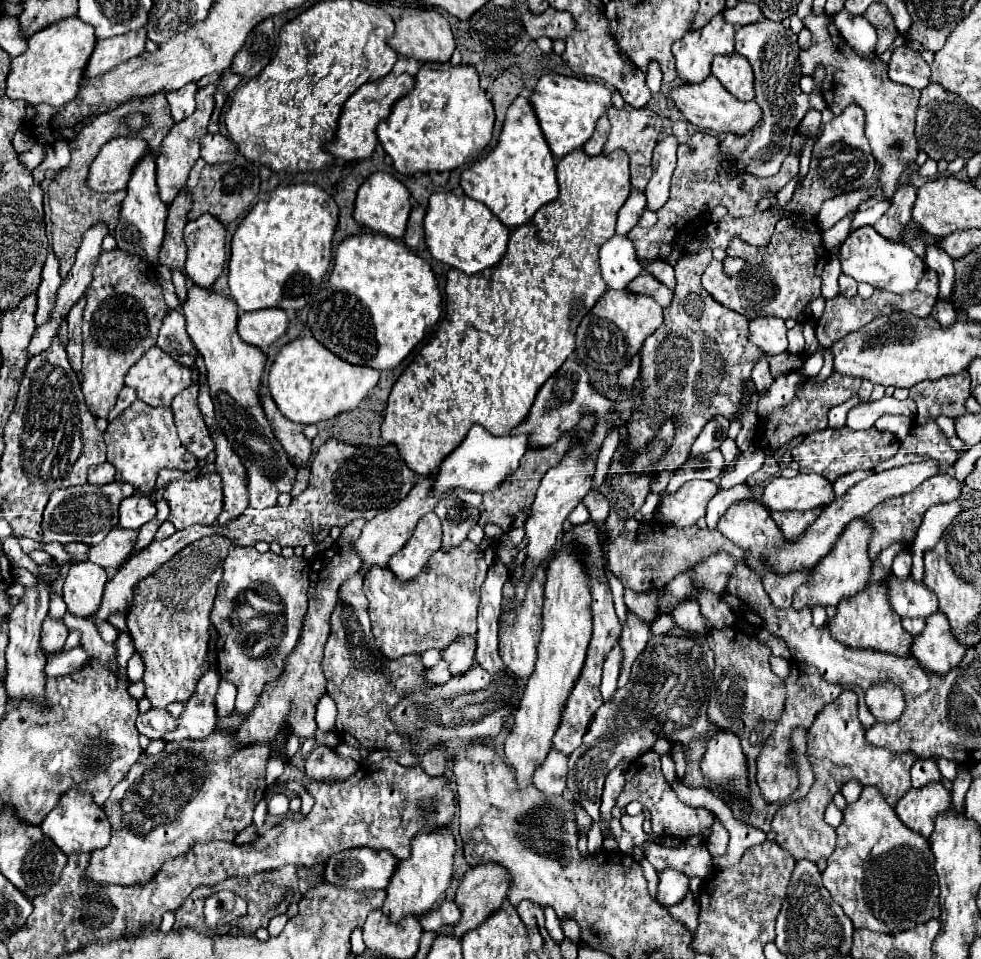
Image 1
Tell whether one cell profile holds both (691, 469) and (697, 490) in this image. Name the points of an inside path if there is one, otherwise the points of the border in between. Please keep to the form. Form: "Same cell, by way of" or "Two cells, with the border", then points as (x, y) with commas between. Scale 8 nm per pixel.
Two cells, with the border (669, 471), (668, 492), (675, 492), (681, 488), (681, 485), (695, 479), (717, 480)

